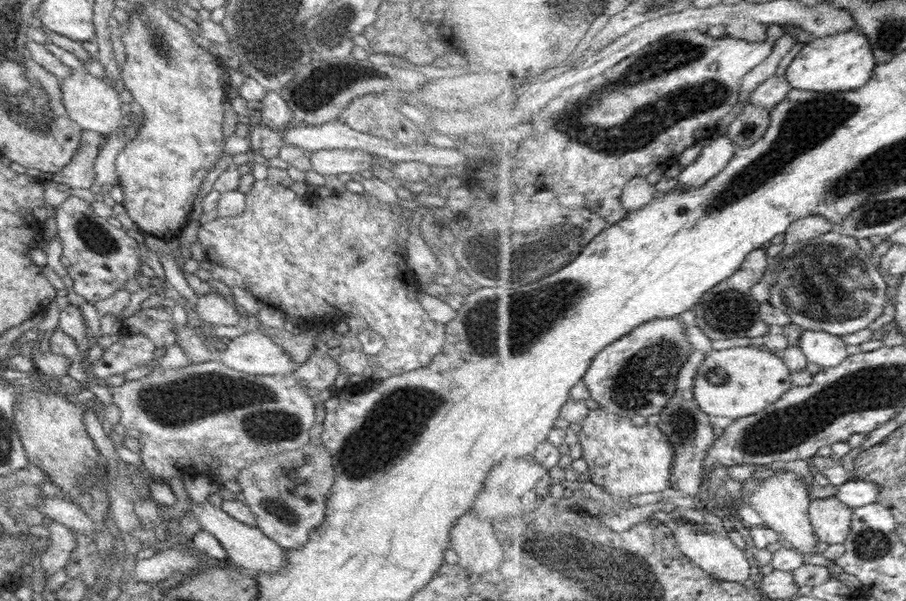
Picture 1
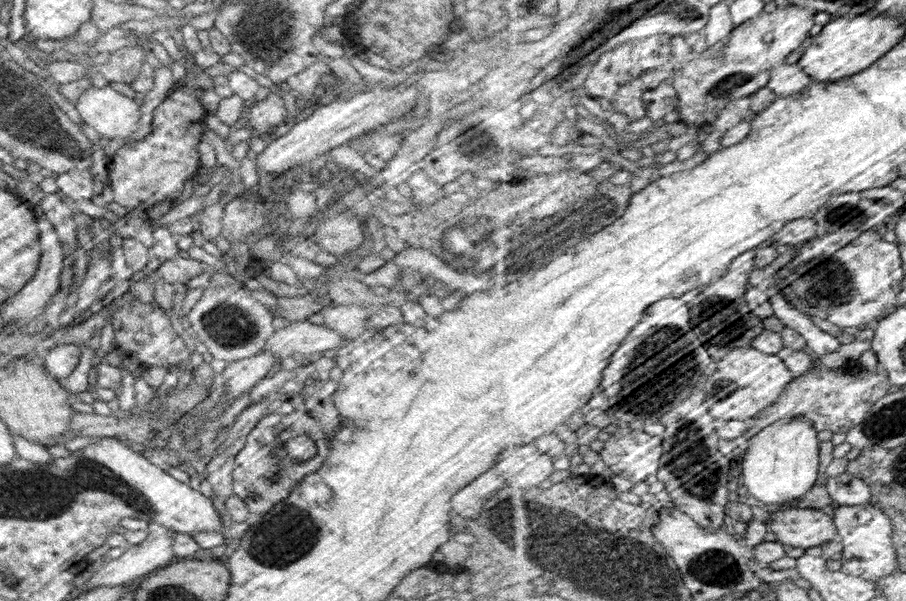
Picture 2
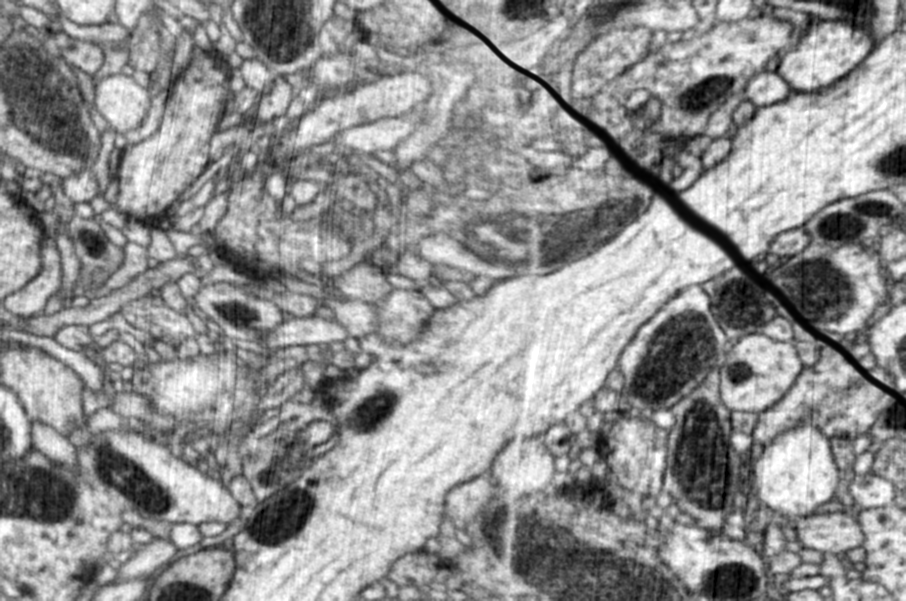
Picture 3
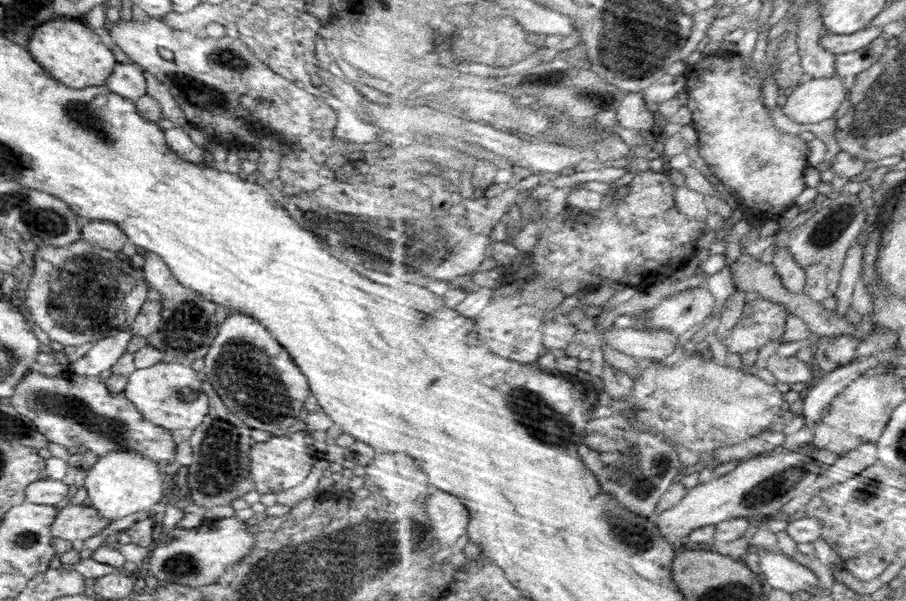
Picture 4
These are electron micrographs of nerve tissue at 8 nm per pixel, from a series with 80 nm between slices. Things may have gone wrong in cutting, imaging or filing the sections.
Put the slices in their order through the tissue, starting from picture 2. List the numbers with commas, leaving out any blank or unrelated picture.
2, 3, 4, 1

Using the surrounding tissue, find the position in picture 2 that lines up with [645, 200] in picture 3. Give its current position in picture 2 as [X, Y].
[616, 210]

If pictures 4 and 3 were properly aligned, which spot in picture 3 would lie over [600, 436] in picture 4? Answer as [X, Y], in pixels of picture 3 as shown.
[316, 427]

